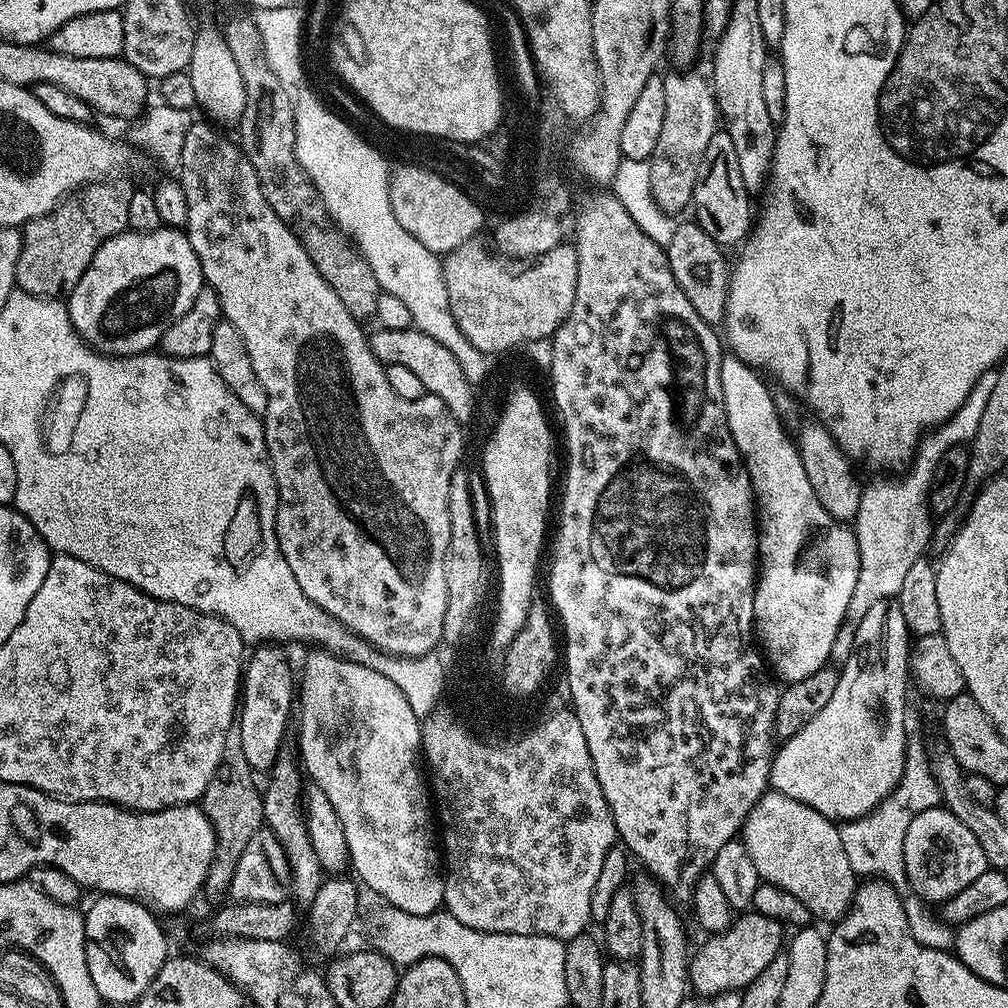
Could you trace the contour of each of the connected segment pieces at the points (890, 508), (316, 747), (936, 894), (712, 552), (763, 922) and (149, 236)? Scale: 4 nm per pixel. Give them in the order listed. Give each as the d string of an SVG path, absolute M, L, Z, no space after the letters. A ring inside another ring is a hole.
M995 371L982 374L982 378L978 378L974 390L970 390L960 409L946 423L932 429L921 440L911 464L900 474L905 476L900 476L897 480L876 480L873 484L863 485L862 502L858 502L858 514L854 521L860 555L858 582L854 582L850 606L846 606L844 621L834 638L833 661L842 662L850 658L854 650L854 634L870 606L895 598L902 586L902 578L910 571L910 566L914 566L914 562L921 560L927 553L924 551L928 544L930 548L930 541L934 536L934 520L931 520L933 517L928 507L928 492L934 482L934 470L938 470L938 462L942 462L942 454L946 454L946 450L967 445L978 434L978 422L982 422L982 413L986 410L995 381Z
M323 650L309 652L312 653L305 658L304 669L301 672L299 669L298 672L298 716L300 712L300 721L297 724L295 721L294 724L294 732L296 728L296 736L300 739L298 756L302 761L303 771L310 777L311 783L324 791L326 798L330 798L330 806L334 806L334 810L338 814L338 822L346 834L351 871L357 872L355 875L358 877L359 883L363 887L365 884L374 895L381 896L384 899L381 901L385 905L402 910L406 914L429 916L431 912L437 911L443 905L444 877L442 875L442 852L438 847L438 836L437 833L436 836L432 833L432 824L428 821L430 796L426 791L425 777L422 775L421 717L416 716L414 710L410 710L410 702L406 702L402 690L398 690L398 686L394 686L394 682L390 682L390 678L386 678L386 674L378 674L378 670L355 664L349 660L342 660L339 656L333 656L332 653Z
M943 806L922 811L910 822L903 846L903 862L905 881L911 886L911 893L925 902L949 900L989 867L982 846L978 846L978 838Z
M611 194L594 197L581 210L576 220L574 247L578 254L574 306L570 306L570 314L550 337L552 400L564 419L568 477L564 480L564 505L560 508L560 533L556 536L548 592L560 615L559 627L564 627L562 664L564 662L568 671L570 708L582 725L582 734L586 734L594 774L610 806L619 843L648 867L645 868L647 875L659 881L673 901L688 902L698 878L711 869L718 850L722 850L726 842L737 839L750 810L770 788L768 775L774 755L772 740L780 692L754 635L754 594L758 579L756 501L744 458L726 422L720 374L721 337L720 340L716 337L717 329L700 317L698 310L690 306L690 298L682 294L682 286L674 282L667 251L642 234L626 206Z
M744 910L733 919L731 926L721 932L713 932L700 949L695 949L688 965L688 979L693 993L701 997L717 996L723 992L742 990L766 966L781 955L786 944L785 925L774 918L766 918L766 914L758 914L751 910Z
M163 226L153 232L125 230L106 241L98 254L94 254L90 266L86 266L86 274L78 278L78 286L68 293L66 303L77 334L90 347L105 356L139 356L159 345L165 330L190 310L194 298L198 298L198 290L204 287L202 266L198 254L194 254L194 246L190 246L187 231Z

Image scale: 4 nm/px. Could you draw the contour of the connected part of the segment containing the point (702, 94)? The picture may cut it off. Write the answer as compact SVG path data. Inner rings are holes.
M672 72L664 76L666 86L666 115L662 122L662 131L658 143L654 146L654 154L648 161L650 166L650 188L654 194L654 202L664 212L677 214L687 209L692 202L694 182L698 178L698 166L702 166L702 154L706 154L706 145L718 130L718 109L716 95L712 93L711 83L704 80L696 72Z

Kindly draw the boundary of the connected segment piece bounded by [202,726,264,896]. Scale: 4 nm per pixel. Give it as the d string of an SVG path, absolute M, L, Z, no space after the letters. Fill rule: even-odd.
M233 726L226 734L226 746L216 767L214 778L202 797L206 809L218 833L218 859L208 872L203 891L216 896L227 893L228 883L232 880L234 866L238 866L238 858L242 858L242 850L246 850L246 842L254 838L254 834L264 824L264 801L261 789L256 789L252 781L254 769L246 762L246 754L242 754L242 734L239 727Z

